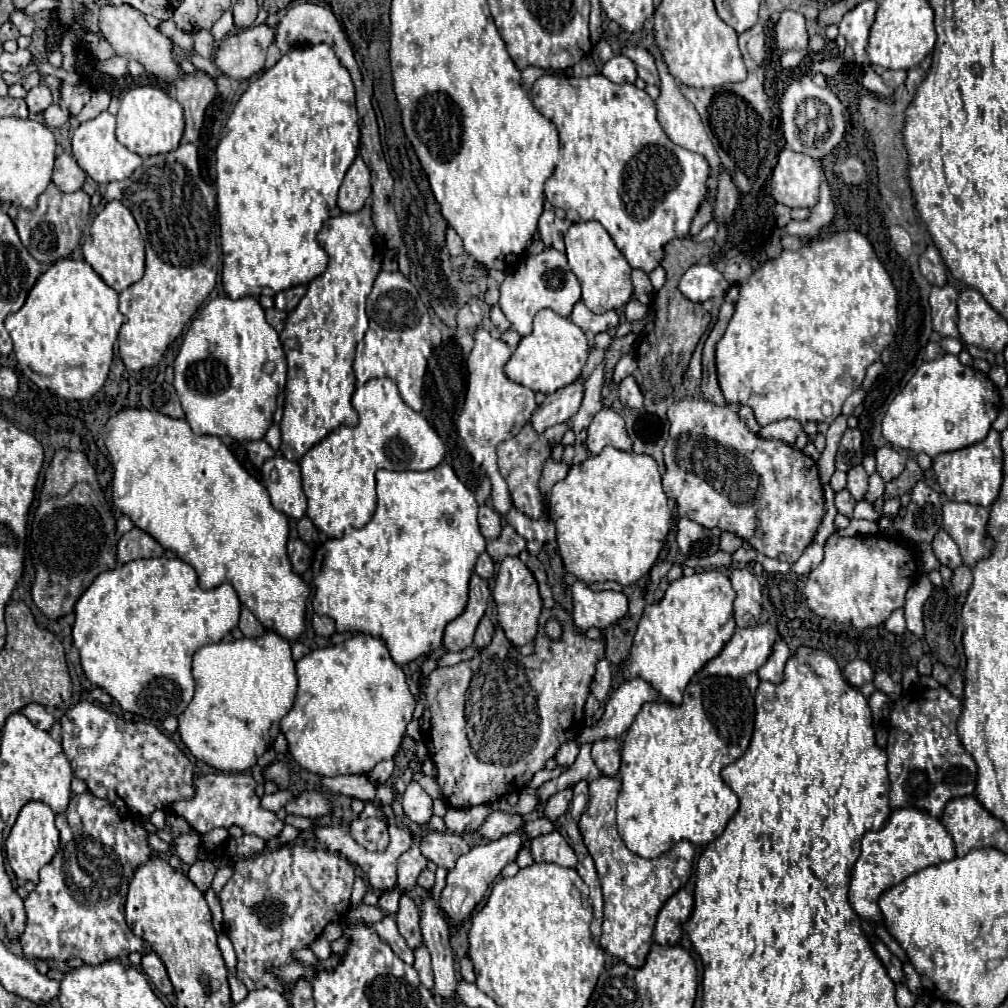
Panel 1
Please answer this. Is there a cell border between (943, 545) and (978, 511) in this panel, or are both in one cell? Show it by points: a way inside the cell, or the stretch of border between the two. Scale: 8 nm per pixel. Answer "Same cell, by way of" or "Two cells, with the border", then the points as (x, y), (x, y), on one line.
Two cells, with the border (942, 529), (945, 530), (945, 532), (947, 532), (947, 534), (949, 534), (949, 536), (957, 543), (957, 546), (959, 547), (962, 556), (962, 563)

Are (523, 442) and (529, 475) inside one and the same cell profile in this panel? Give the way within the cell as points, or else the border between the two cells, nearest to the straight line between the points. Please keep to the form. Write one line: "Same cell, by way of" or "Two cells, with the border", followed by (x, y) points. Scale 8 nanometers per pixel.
Same cell, by way of (530, 463)

